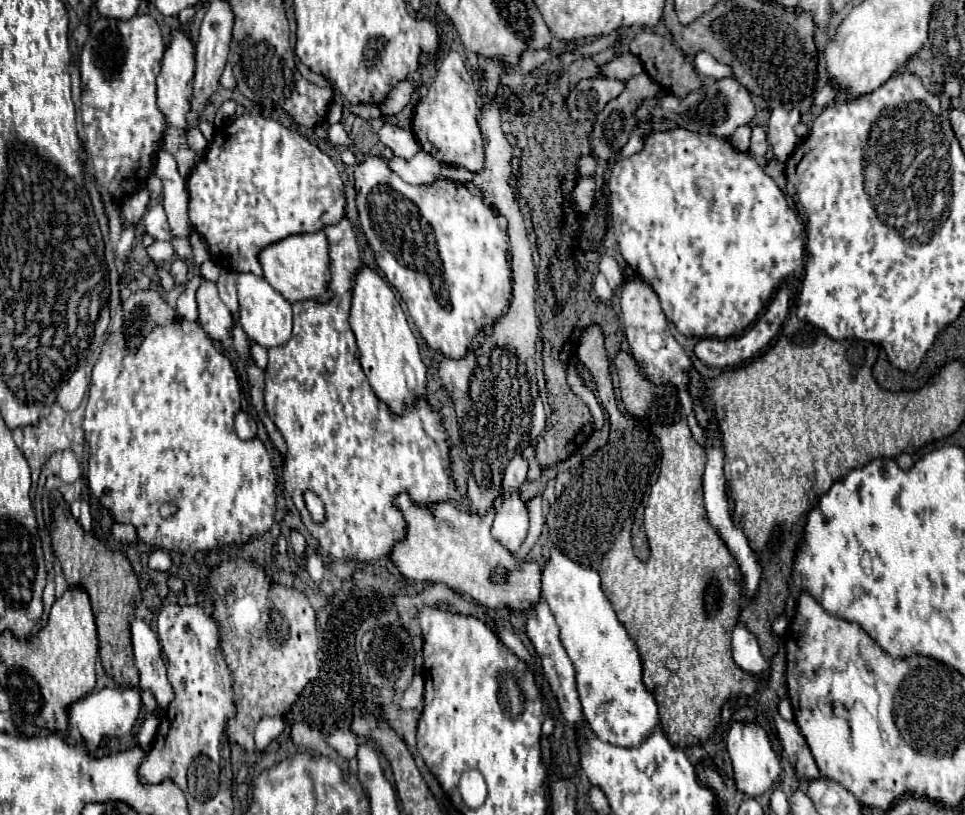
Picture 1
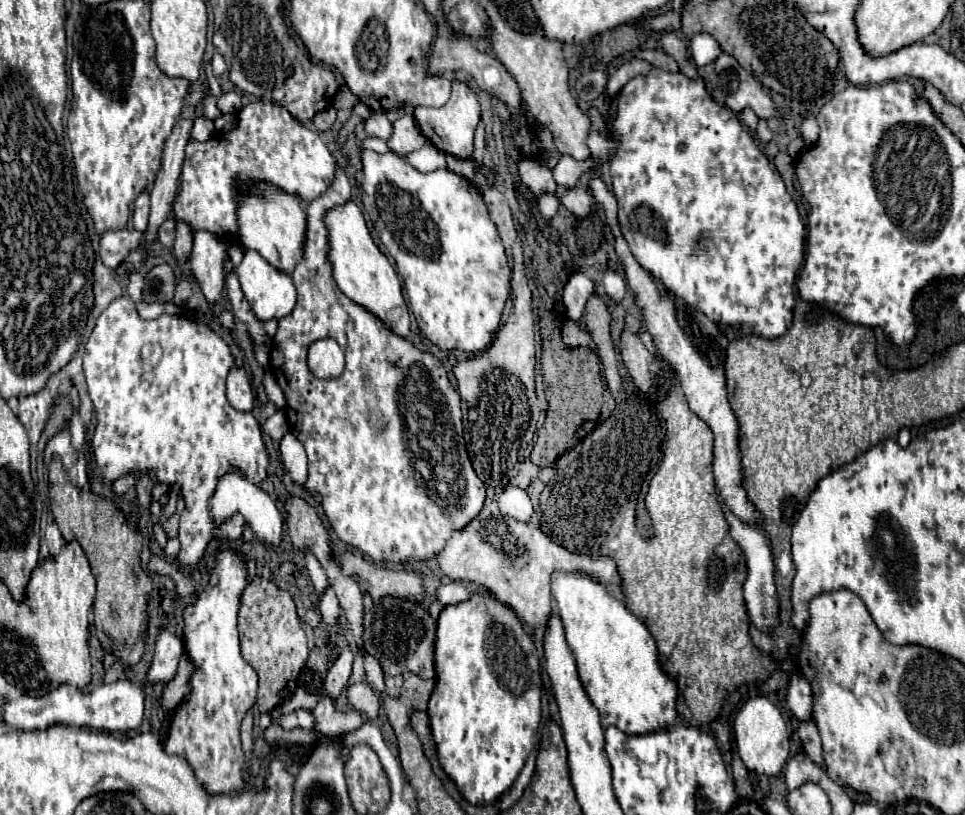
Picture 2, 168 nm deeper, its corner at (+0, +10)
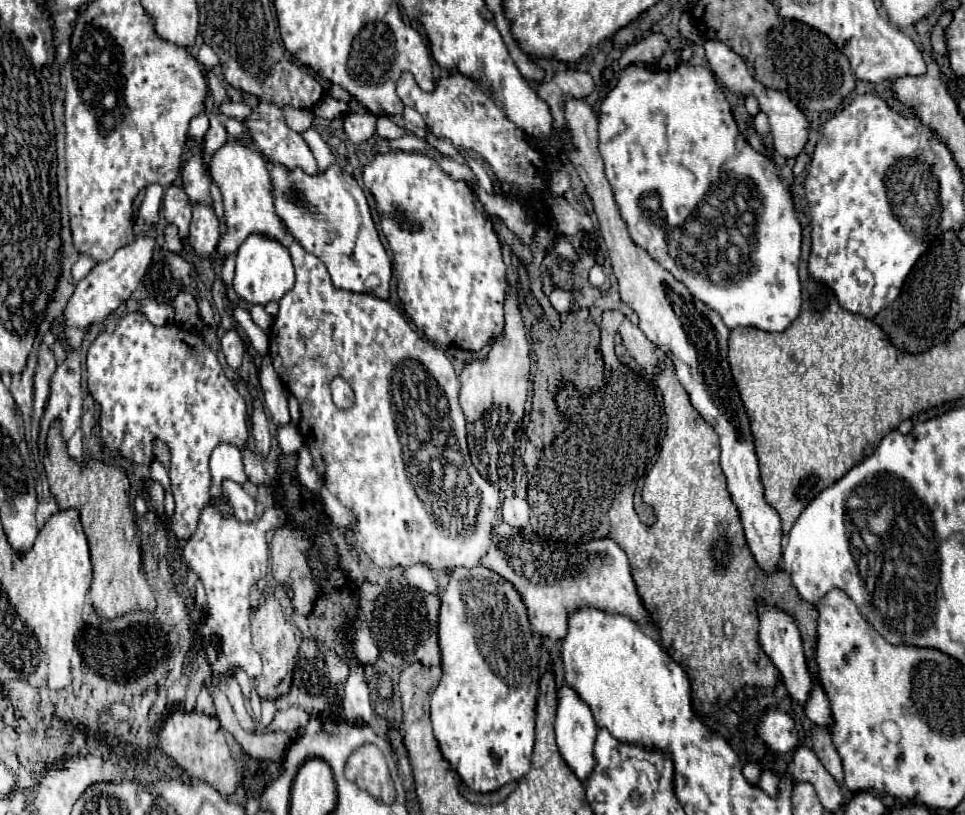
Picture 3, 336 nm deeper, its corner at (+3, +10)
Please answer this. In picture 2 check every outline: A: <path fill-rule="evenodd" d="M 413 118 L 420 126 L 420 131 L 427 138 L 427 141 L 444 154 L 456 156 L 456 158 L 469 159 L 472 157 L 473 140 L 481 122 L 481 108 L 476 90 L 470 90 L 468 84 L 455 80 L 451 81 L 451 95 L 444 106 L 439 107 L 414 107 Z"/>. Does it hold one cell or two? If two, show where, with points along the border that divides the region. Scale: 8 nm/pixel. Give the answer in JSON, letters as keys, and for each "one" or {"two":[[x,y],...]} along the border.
{"A":"one"}

